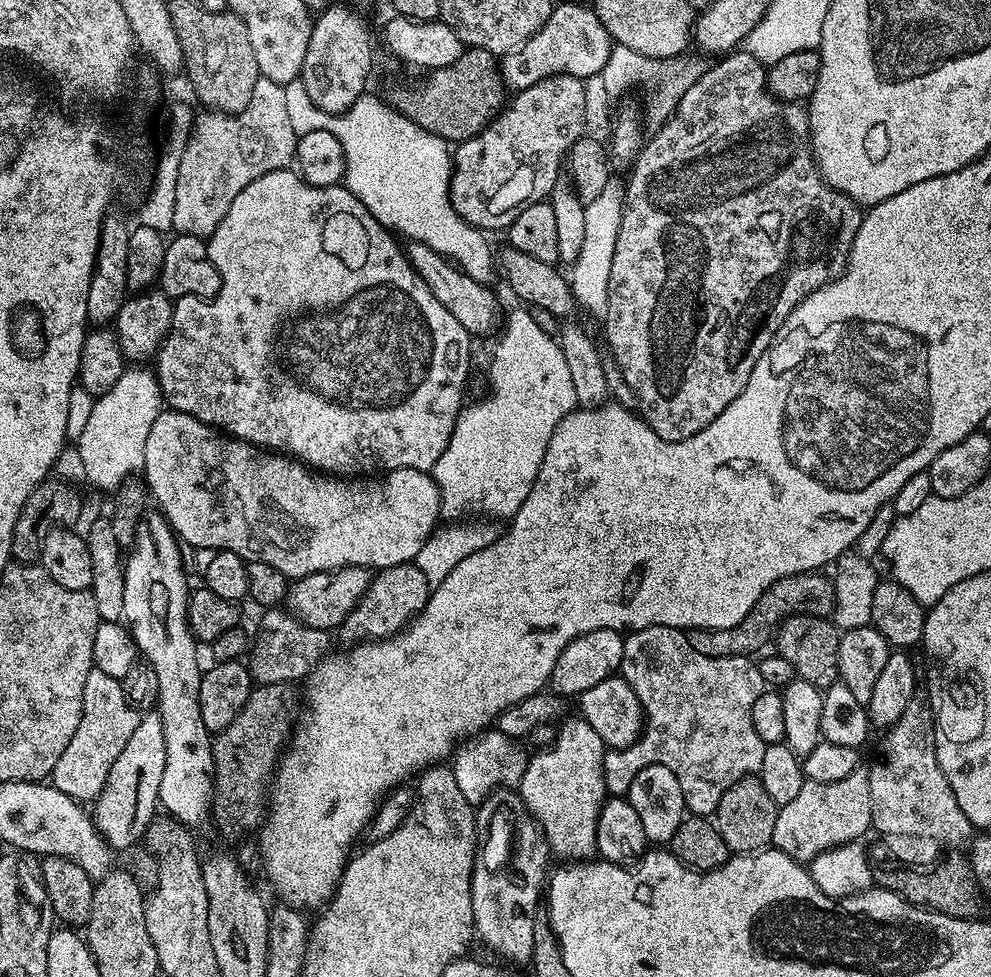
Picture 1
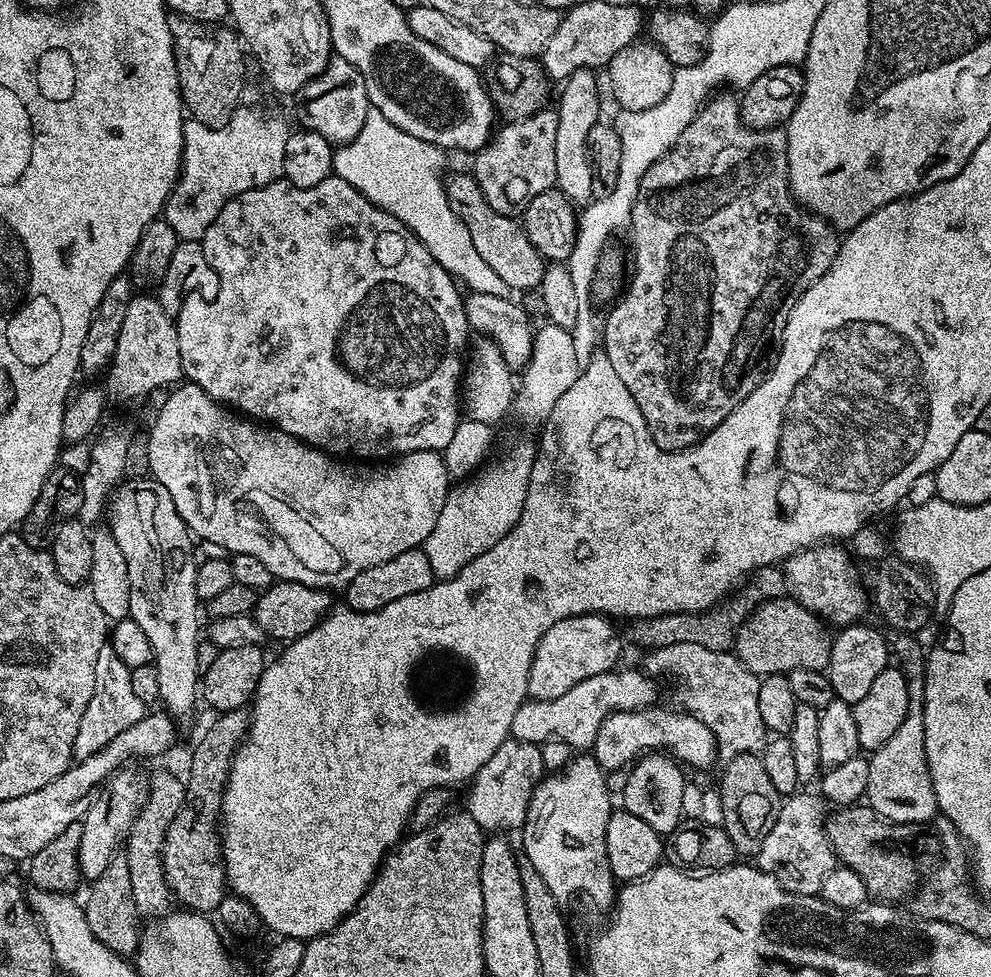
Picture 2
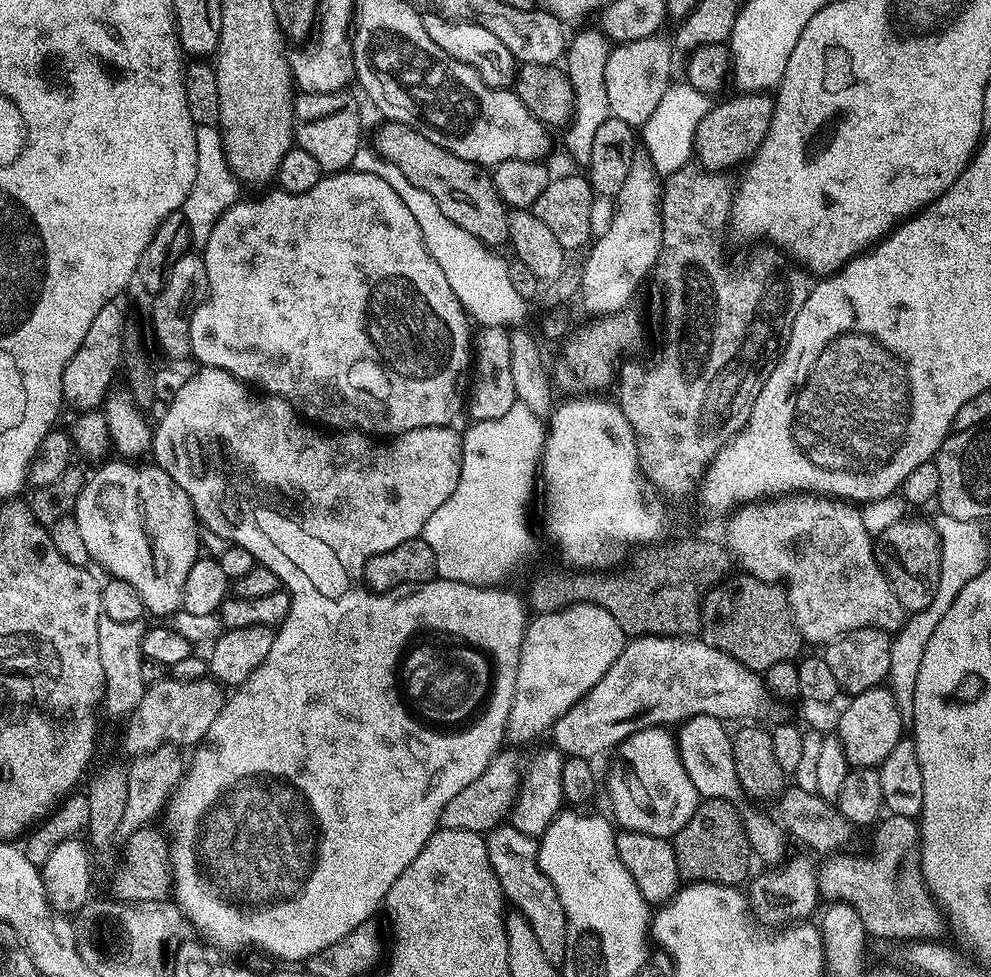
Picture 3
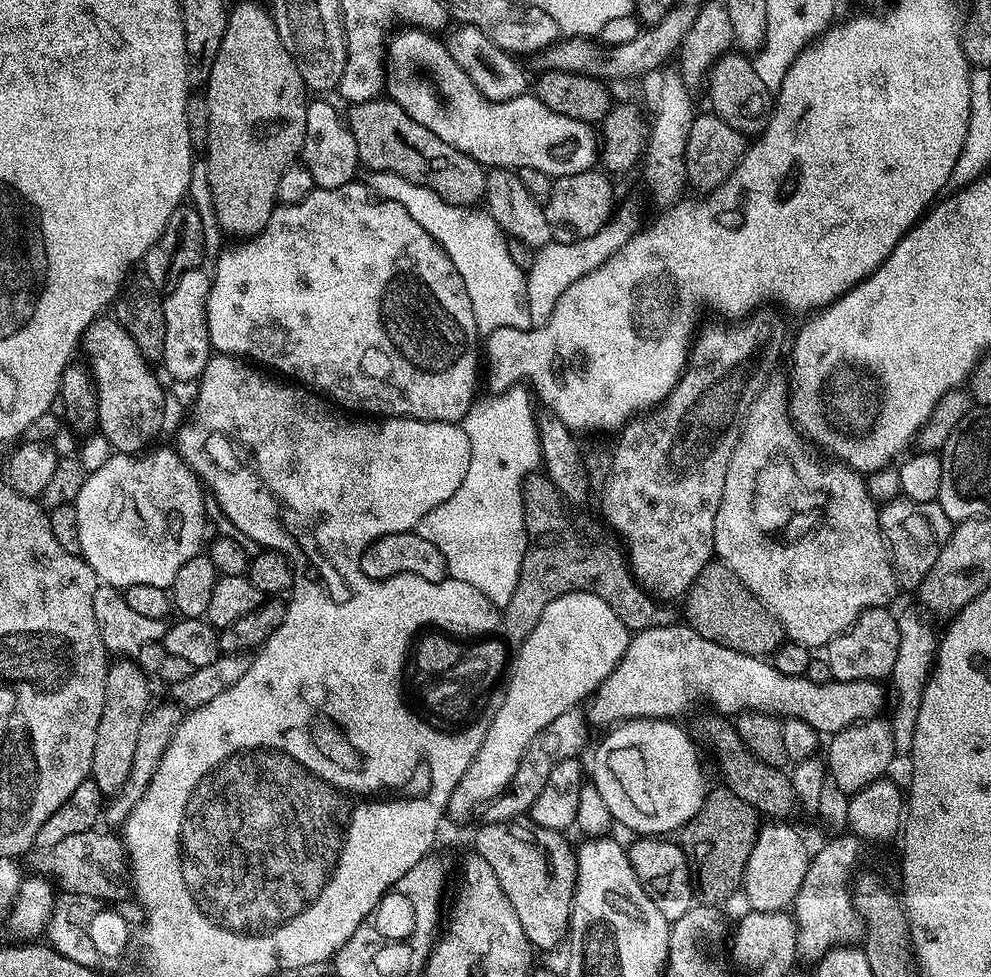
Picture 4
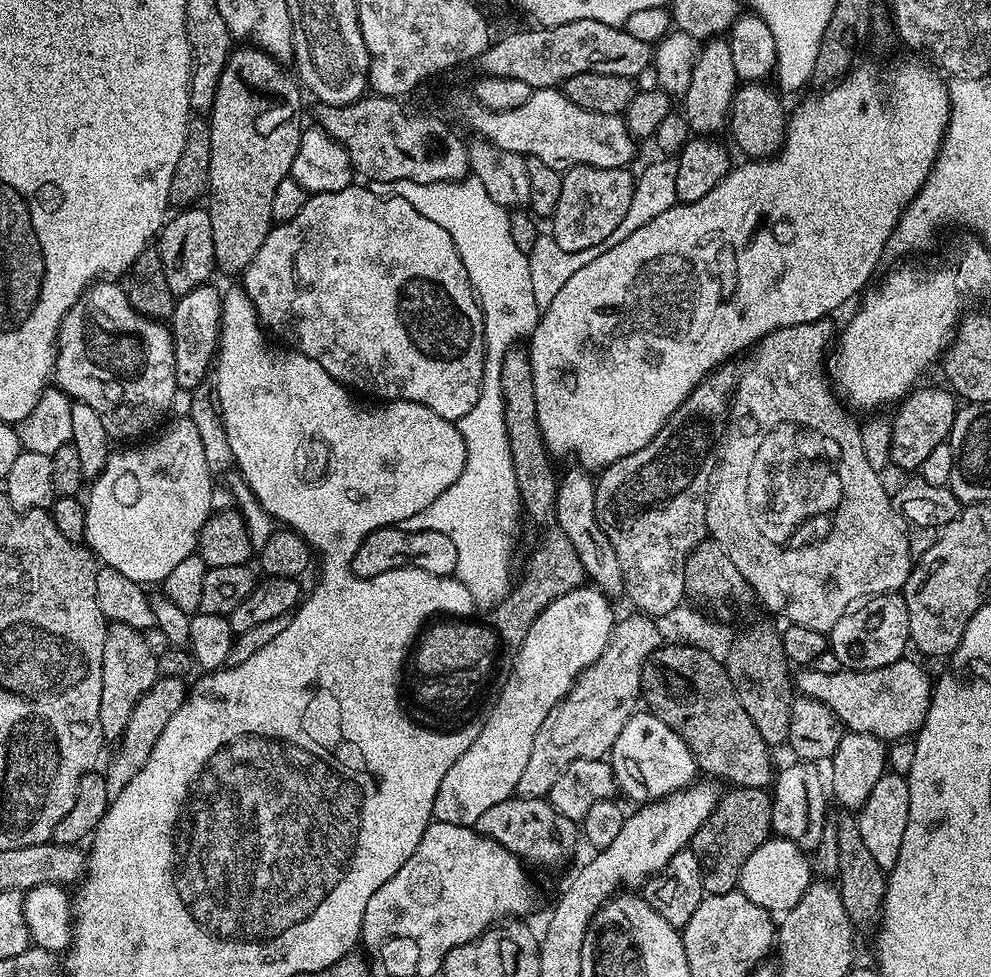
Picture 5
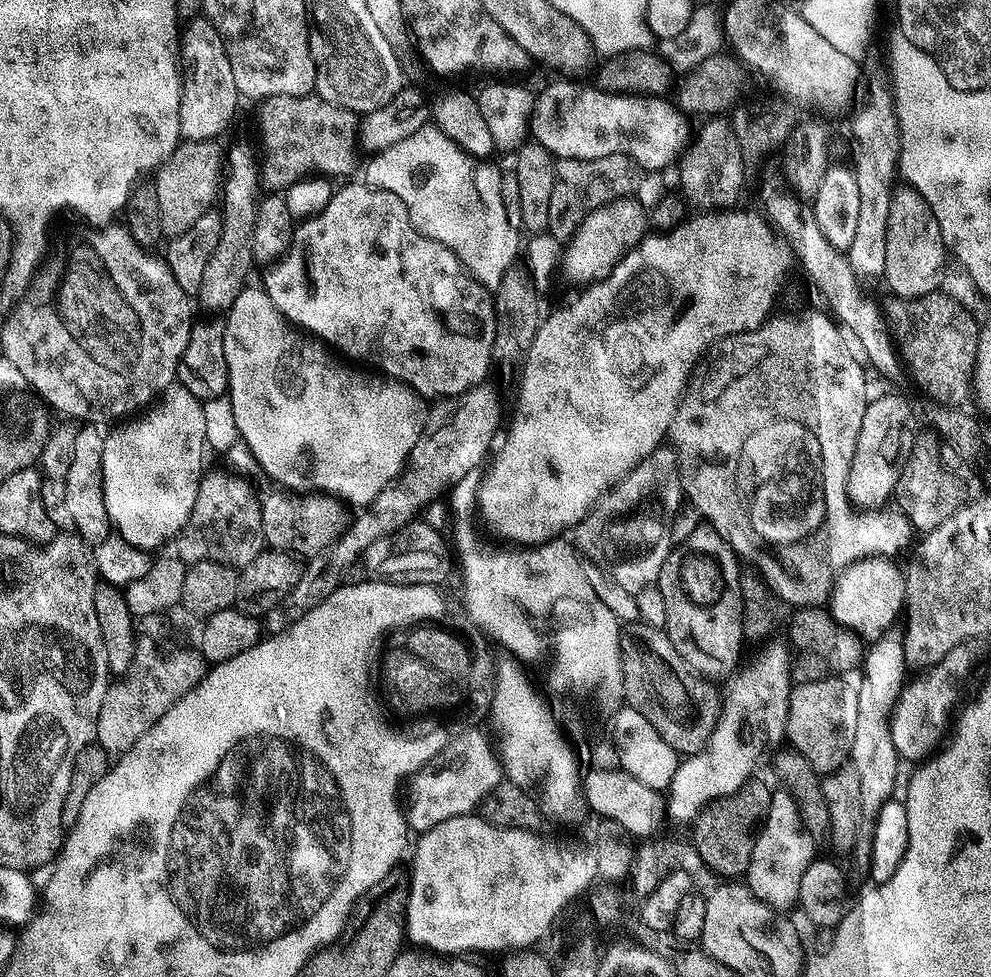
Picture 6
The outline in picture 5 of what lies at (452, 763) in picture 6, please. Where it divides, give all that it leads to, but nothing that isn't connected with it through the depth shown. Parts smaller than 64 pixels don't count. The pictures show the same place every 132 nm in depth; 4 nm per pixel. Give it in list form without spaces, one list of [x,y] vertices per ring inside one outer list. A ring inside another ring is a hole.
[[[592,586],[575,588],[570,594],[562,594],[530,626],[530,634],[526,634],[526,642],[516,653],[512,669],[508,672],[508,681],[496,700],[496,709],[492,717],[486,719],[480,725],[478,738],[474,738],[474,746],[446,770],[446,778],[442,778],[442,786],[438,786],[438,798],[434,798],[433,817],[442,822],[450,822],[454,826],[473,827],[482,818],[485,810],[490,806],[498,806],[498,802],[509,799],[515,793],[518,782],[522,778],[522,770],[526,770],[526,762],[530,758],[530,749],[534,747],[534,738],[538,730],[542,730],[542,722],[546,722],[546,714],[554,710],[554,706],[564,696],[583,672],[594,663],[606,650],[606,646],[612,637],[614,619],[612,620],[612,608],[609,597],[603,592],[596,591]]]

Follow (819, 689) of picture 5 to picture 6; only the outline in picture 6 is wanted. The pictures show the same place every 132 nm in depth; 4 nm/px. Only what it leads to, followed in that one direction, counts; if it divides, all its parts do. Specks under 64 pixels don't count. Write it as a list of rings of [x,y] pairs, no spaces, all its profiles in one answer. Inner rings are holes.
[[[961,646],[950,650],[942,662],[923,669],[905,683],[888,719],[890,738],[902,760],[923,762],[941,747],[950,728],[950,717],[957,707],[956,699],[960,696],[960,672],[966,671],[975,660],[972,646]]]

